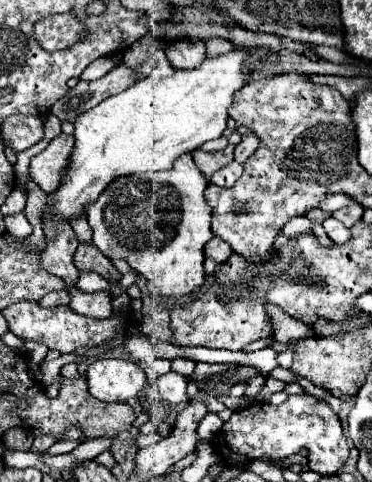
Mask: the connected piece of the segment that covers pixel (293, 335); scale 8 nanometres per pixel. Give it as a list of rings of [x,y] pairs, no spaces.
[[[268,305],[268,311],[270,311],[270,317],[272,317],[274,325],[276,325],[276,331],[274,331],[274,341],[276,343],[290,345],[292,341],[296,341],[296,339],[300,339],[304,335],[308,337],[310,329],[302,321],[282,313],[276,305]]]

